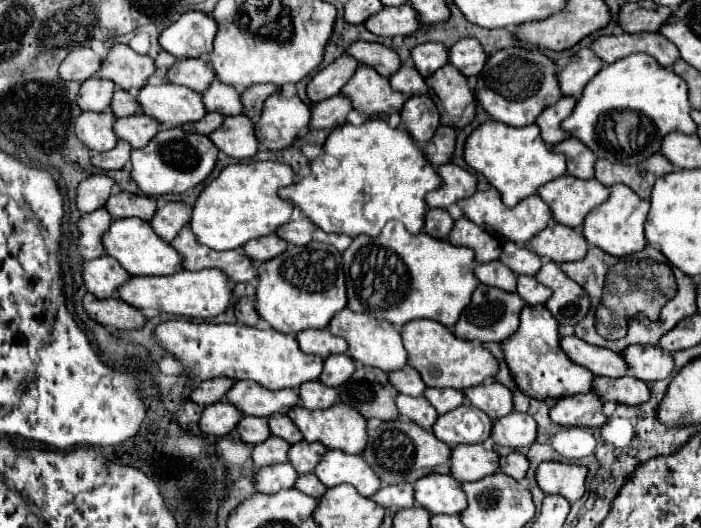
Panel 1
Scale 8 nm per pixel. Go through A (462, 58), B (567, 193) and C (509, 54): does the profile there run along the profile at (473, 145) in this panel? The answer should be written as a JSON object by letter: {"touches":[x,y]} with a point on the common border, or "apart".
{"A":"apart","B":{"touches":[551,180]},"C":{"touches":[511,125]}}

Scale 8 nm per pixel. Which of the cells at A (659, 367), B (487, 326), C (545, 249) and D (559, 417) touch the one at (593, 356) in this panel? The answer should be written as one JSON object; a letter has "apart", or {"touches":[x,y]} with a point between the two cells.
{"A":{"touches":[626,362]},"B":"apart","C":"apart","D":"apart"}

